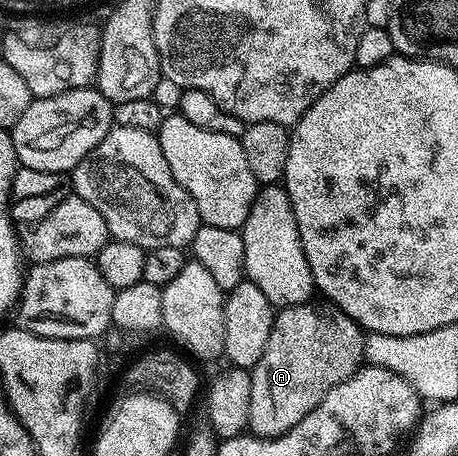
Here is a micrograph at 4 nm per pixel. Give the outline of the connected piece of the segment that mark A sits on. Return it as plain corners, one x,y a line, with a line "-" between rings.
321,302
281,308
274,316
272,333
268,333
268,345
264,345
260,361
250,371
248,427
263,439
275,439
300,425
328,397
328,389
336,389
363,366
366,335
362,328
333,303

